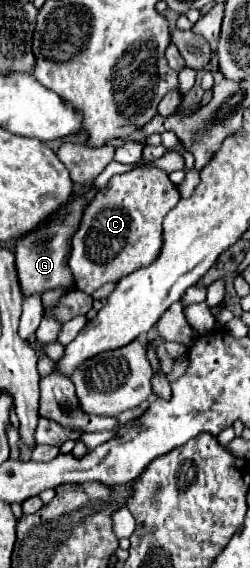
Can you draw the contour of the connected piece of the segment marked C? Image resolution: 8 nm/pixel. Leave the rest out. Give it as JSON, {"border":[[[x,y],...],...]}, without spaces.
{"border":[[[135,167],[127,173],[115,175],[109,181],[109,185],[103,191],[99,191],[95,195],[95,199],[87,205],[83,221],[81,221],[77,233],[73,235],[69,267],[75,275],[75,287],[79,291],[91,295],[101,285],[105,285],[109,281],[117,283],[119,279],[131,275],[133,271],[151,265],[163,249],[163,219],[179,203],[179,199],[181,199],[181,195],[179,195],[177,187],[171,183],[167,173],[163,173],[161,169]]]}

